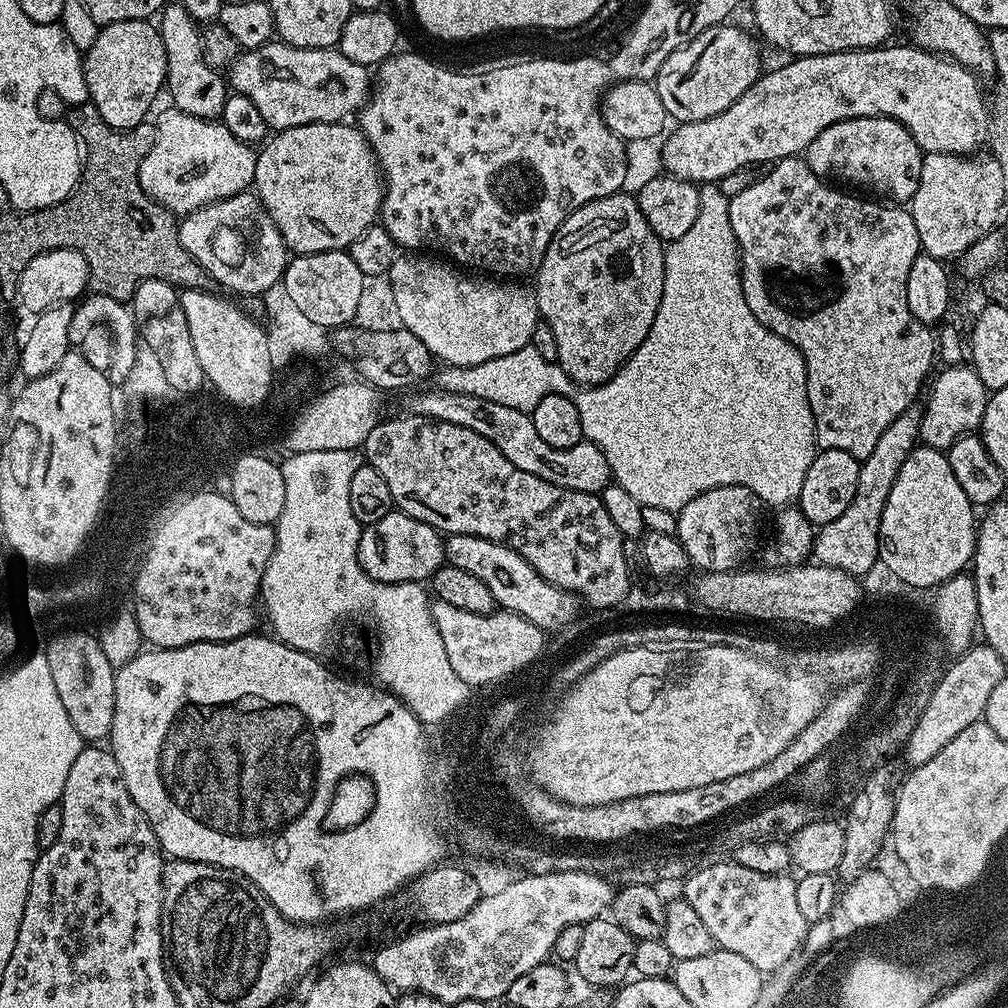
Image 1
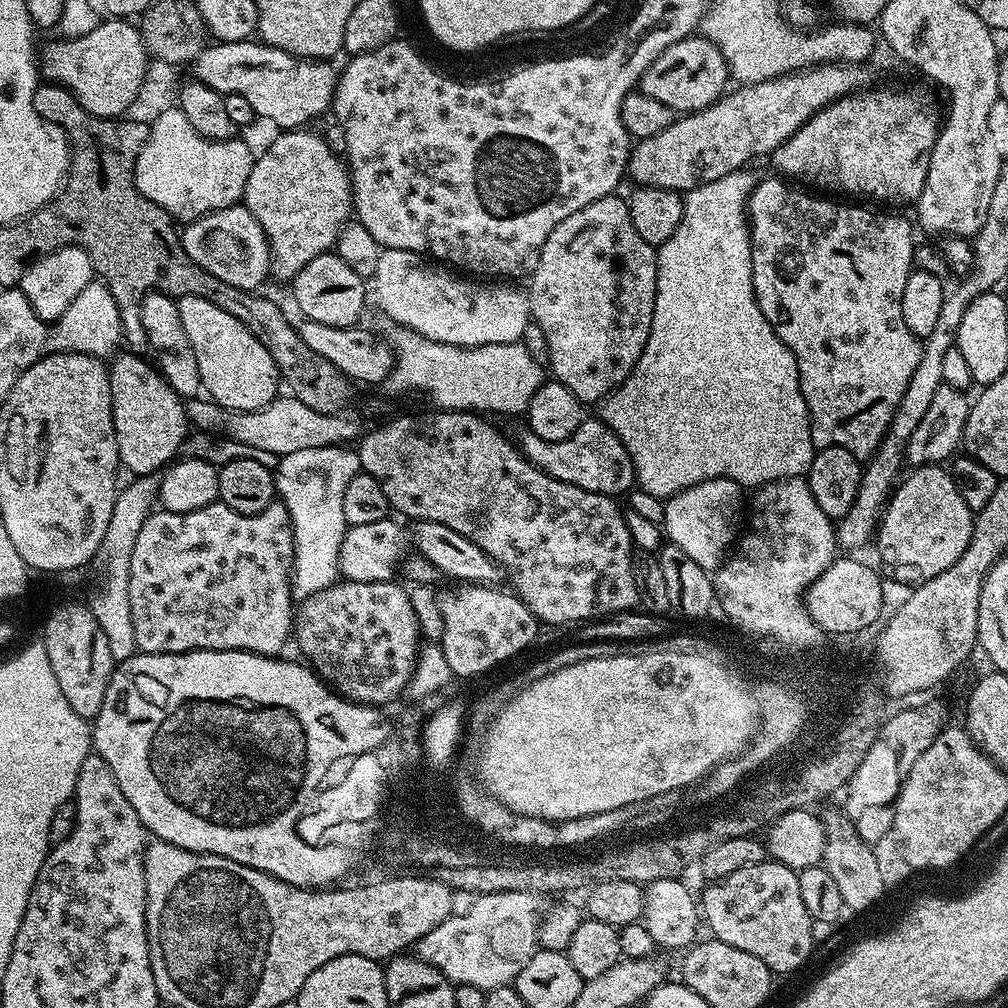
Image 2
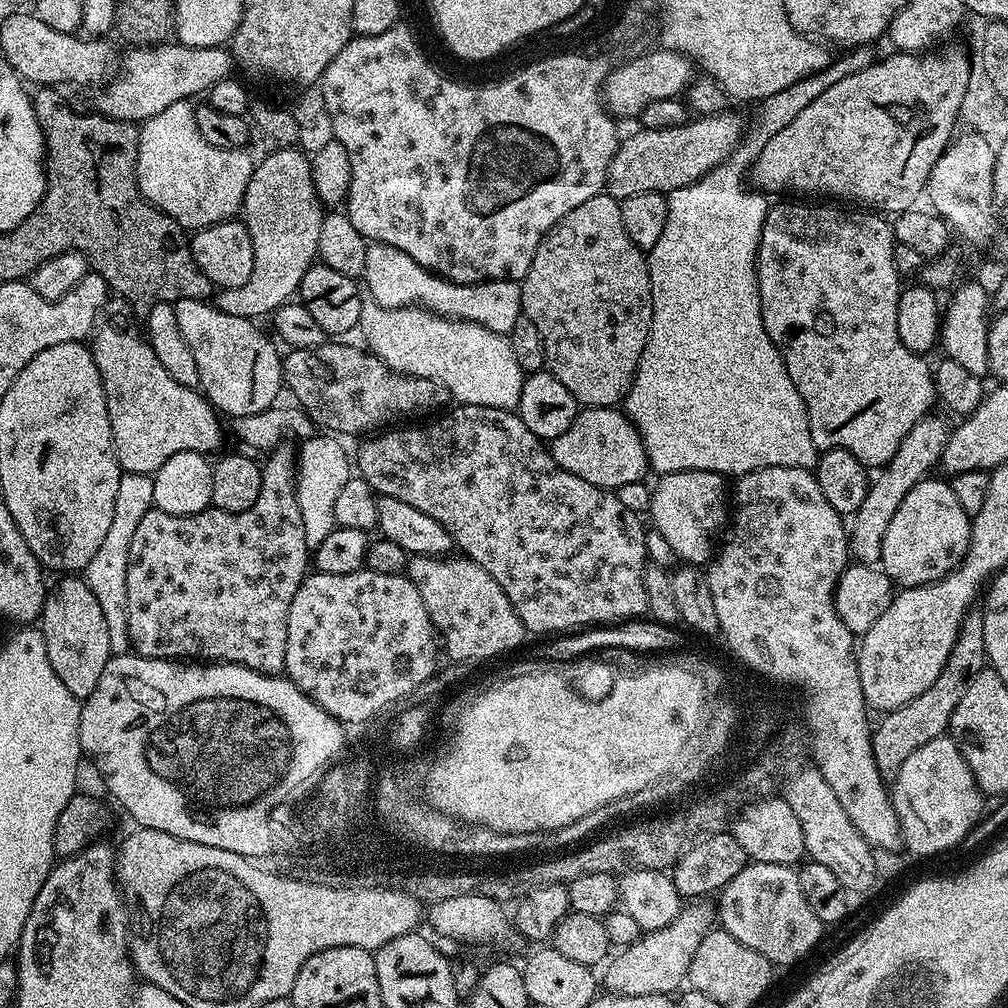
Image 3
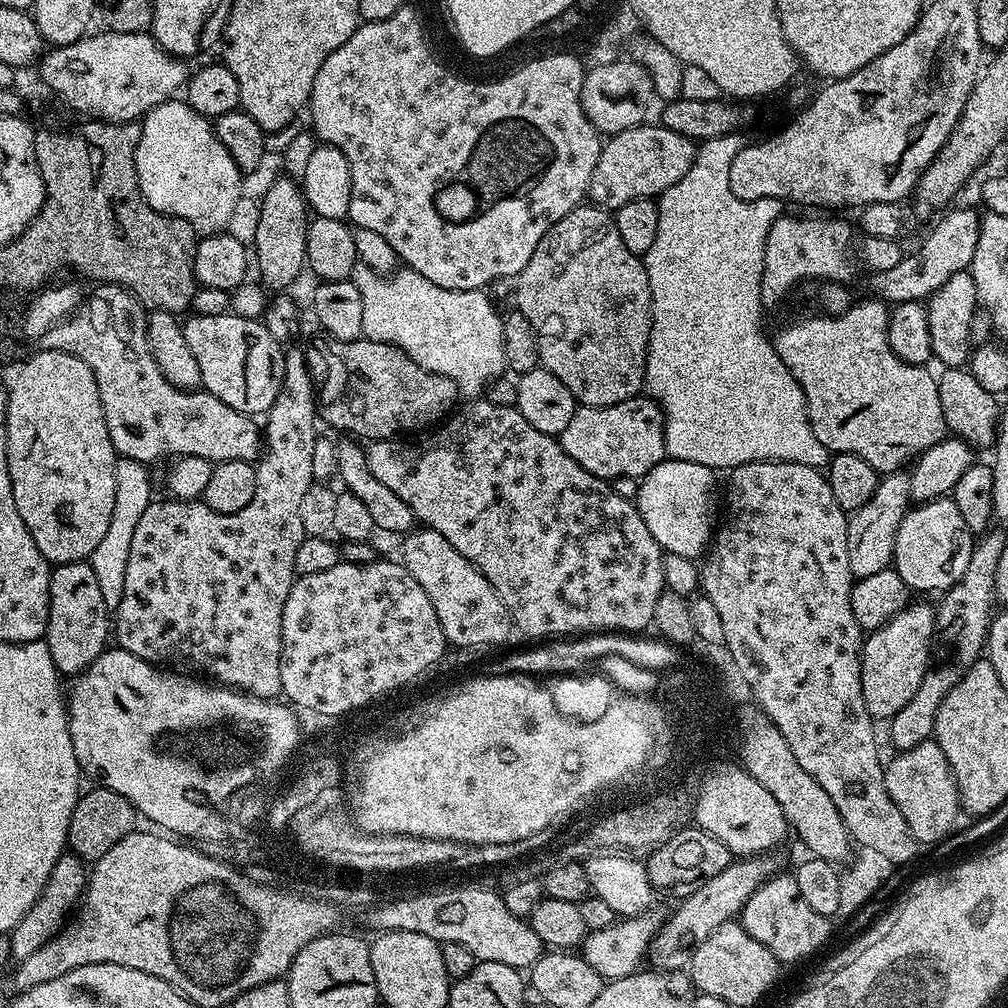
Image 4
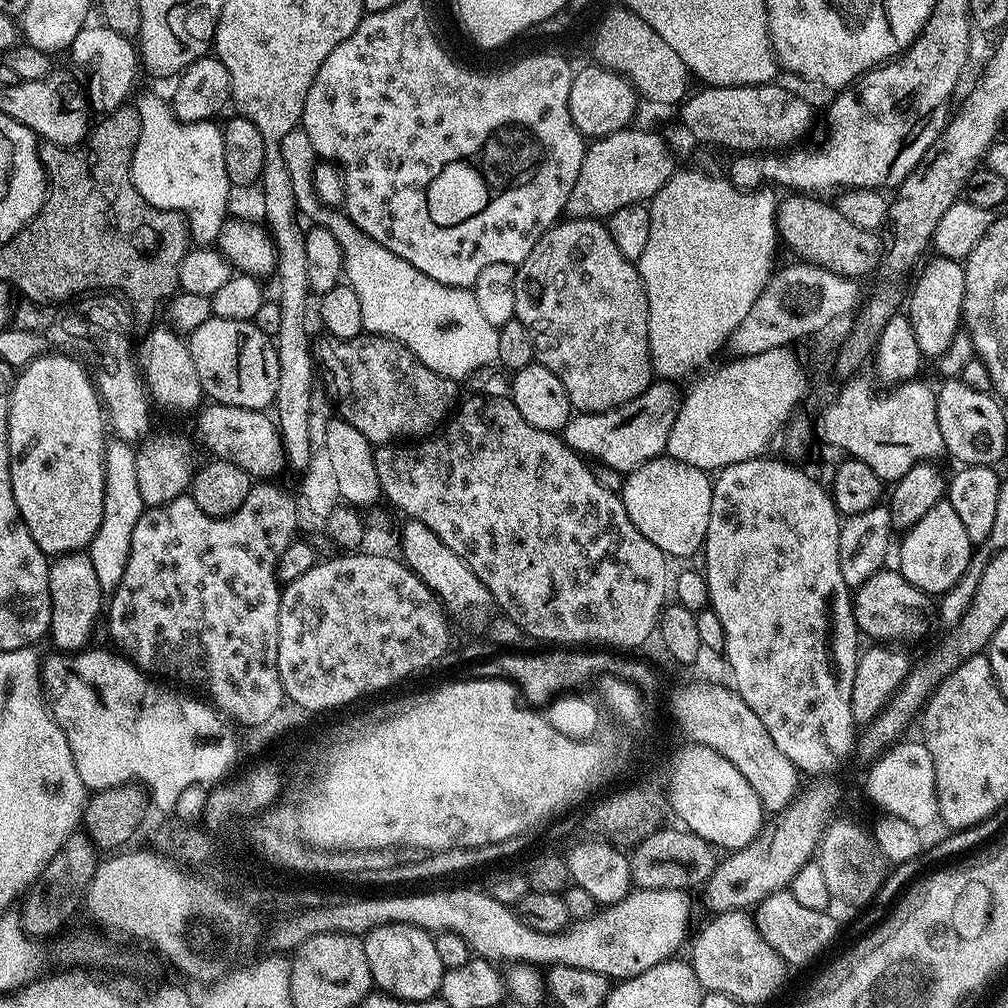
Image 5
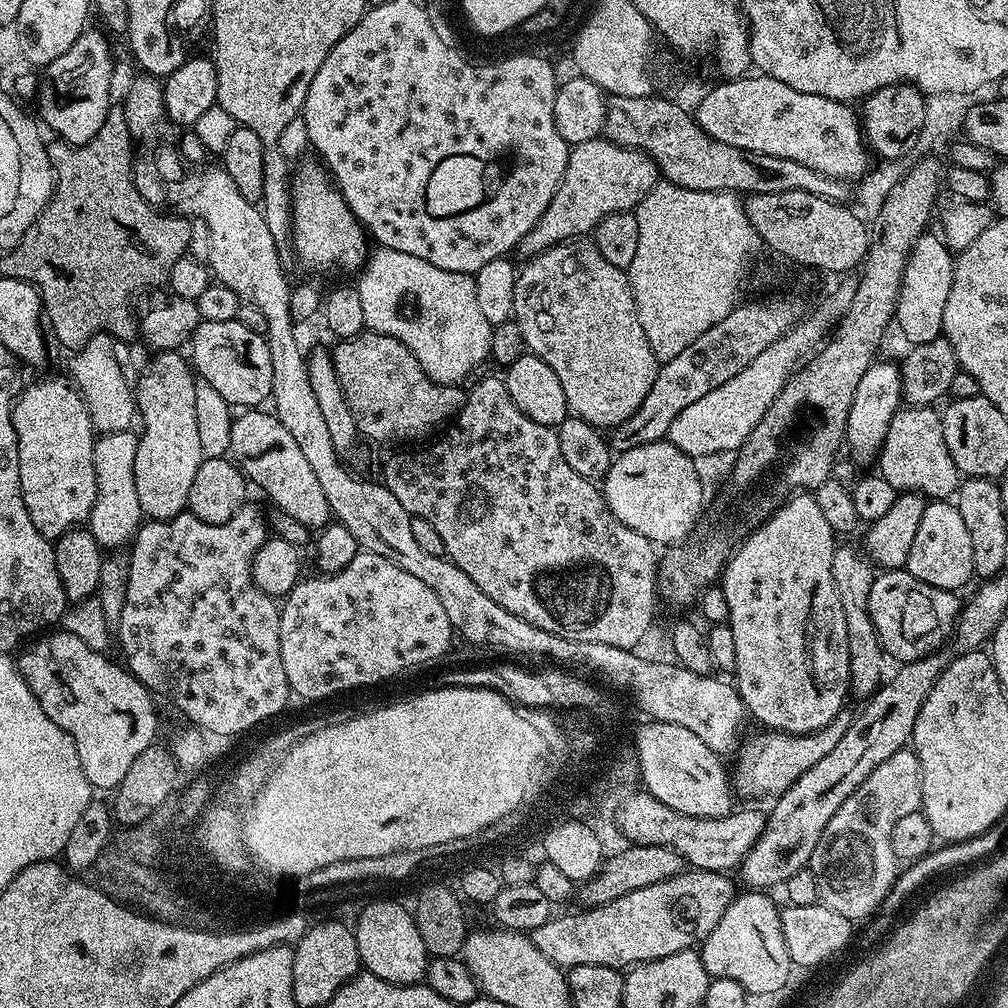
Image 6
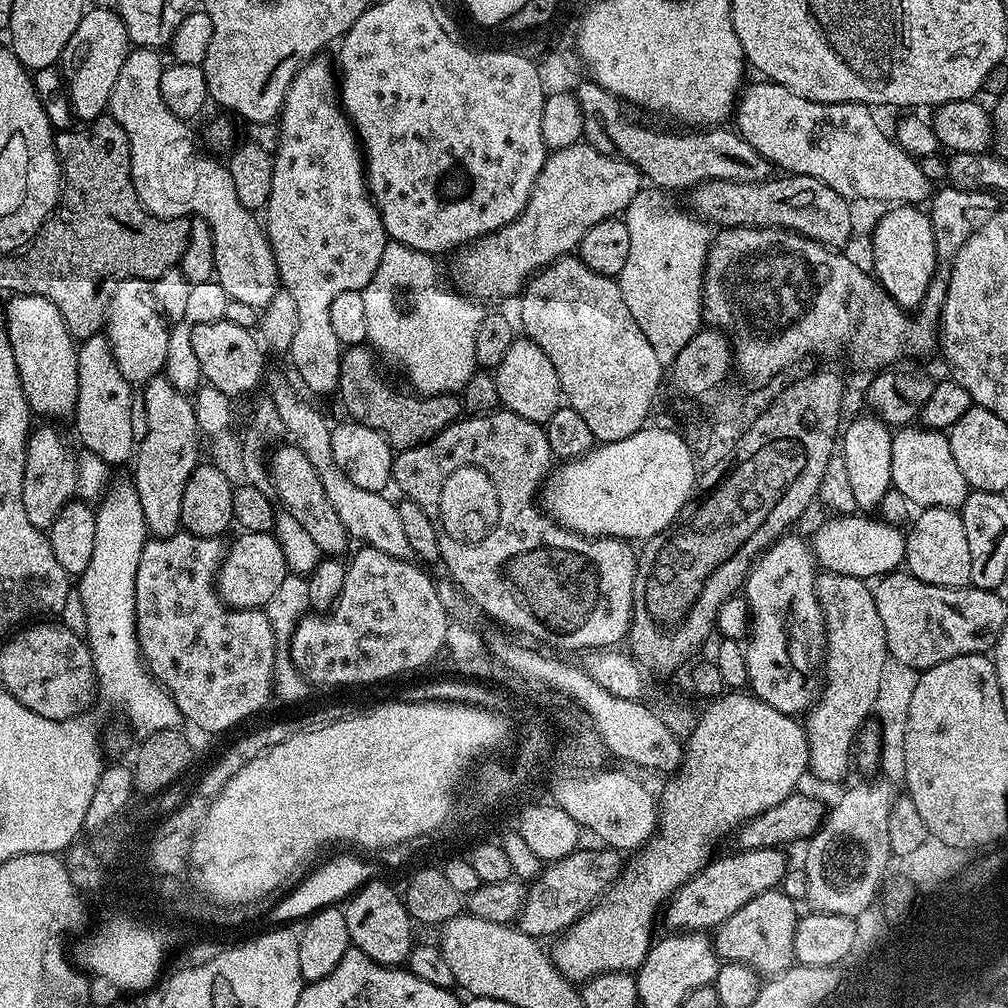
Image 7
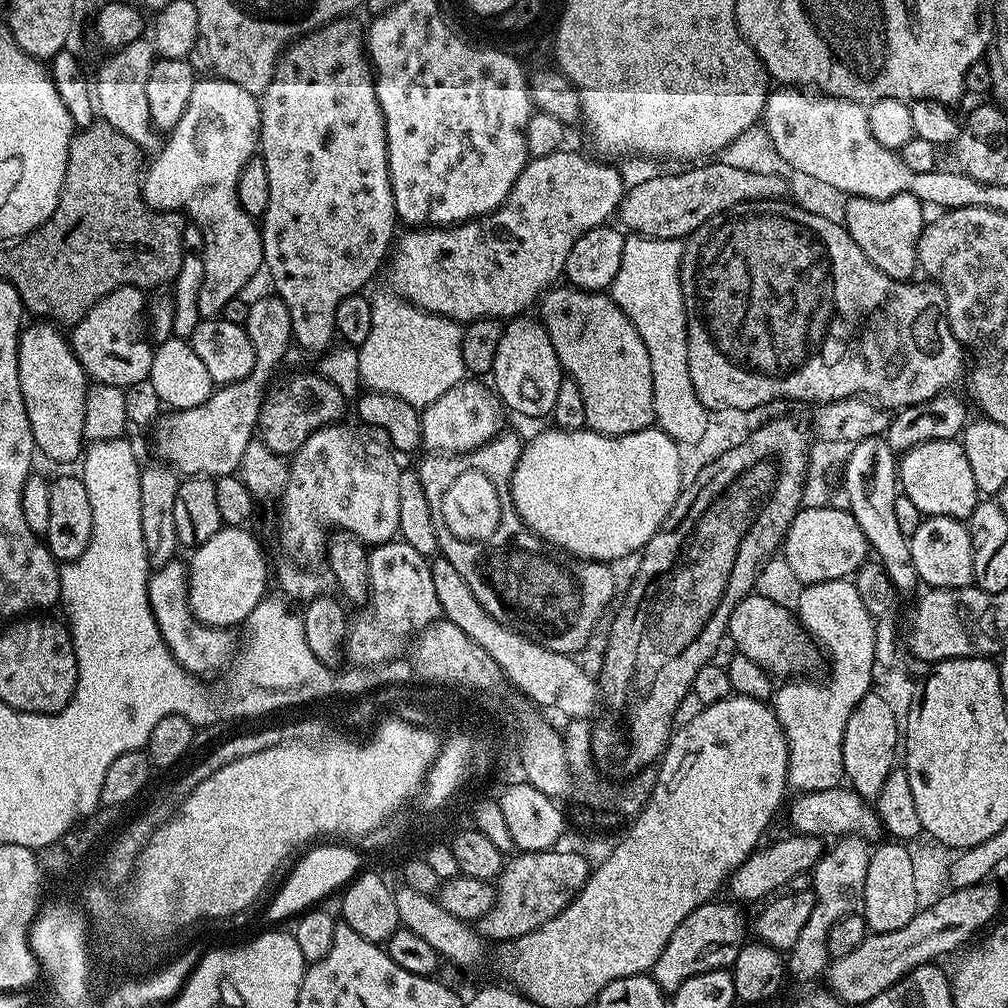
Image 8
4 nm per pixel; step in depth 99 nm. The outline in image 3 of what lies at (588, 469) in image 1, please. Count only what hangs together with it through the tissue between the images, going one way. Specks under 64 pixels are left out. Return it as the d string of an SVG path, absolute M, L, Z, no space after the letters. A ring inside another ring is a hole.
M616 406L581 407L567 430L551 441L550 451L562 470L578 474L578 478L586 478L586 482L599 488L614 490L618 486L626 486L626 482L644 480L650 472L644 437L630 417Z

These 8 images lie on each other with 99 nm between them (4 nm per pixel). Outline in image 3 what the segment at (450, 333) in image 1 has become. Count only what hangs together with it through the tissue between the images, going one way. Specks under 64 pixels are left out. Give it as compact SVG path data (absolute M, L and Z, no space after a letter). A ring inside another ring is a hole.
M379 242L369 243L366 250L366 270L362 277L363 287L367 295L378 302L378 306L387 308L411 308L419 306L428 309L430 312L437 312L439 316L450 316L453 320L469 320L486 326L486 330L509 333L512 331L514 322L522 319L520 306L520 284L515 280L484 280L480 284L455 284L453 280L446 280L435 272L426 270L406 250L398 250L398 246L381 244Z

